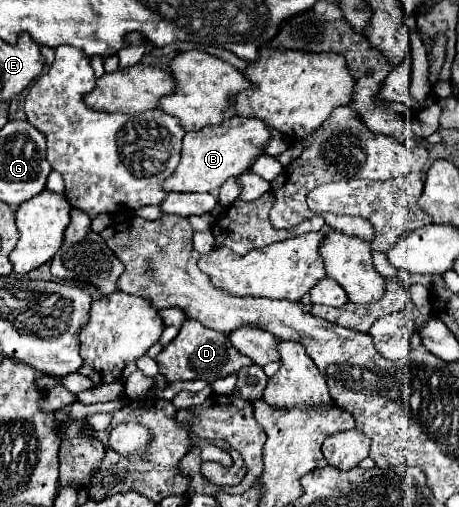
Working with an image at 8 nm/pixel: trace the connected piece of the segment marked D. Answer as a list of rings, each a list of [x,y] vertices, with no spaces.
[[[189,319],[179,335],[165,345],[165,349],[157,355],[157,365],[159,373],[169,381],[189,381],[189,379],[211,379],[211,375],[231,375],[243,367],[253,365],[249,357],[243,357],[231,343],[225,333],[213,331],[199,321]]]

